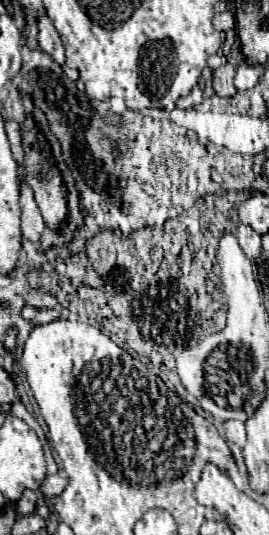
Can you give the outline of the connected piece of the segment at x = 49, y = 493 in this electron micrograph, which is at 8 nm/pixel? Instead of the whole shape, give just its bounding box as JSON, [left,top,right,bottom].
[40,475,68,499]

